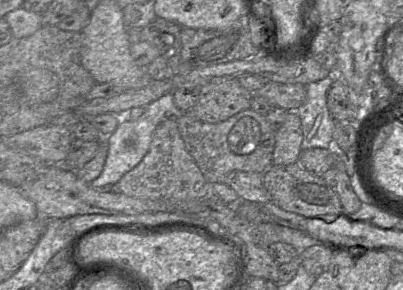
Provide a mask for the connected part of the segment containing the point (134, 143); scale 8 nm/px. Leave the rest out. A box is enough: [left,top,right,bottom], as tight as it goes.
[90,93,182,189]

